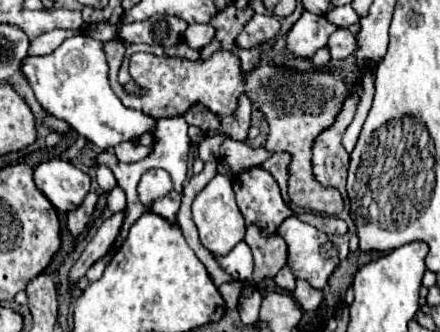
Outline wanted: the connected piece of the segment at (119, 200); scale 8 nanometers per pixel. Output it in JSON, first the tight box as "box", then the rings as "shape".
{"box":[108,187,126,213],"shape":[[[114,187],[112,193],[108,193],[108,209],[112,213],[120,213],[126,209],[126,195],[120,187]]]}

